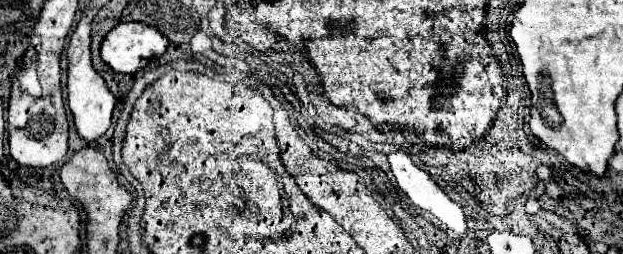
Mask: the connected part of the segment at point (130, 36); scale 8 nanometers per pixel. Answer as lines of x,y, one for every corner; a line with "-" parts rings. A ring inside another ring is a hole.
120,22
102,40
102,60
120,74
134,74
150,60
160,58
168,48
168,38
142,22

